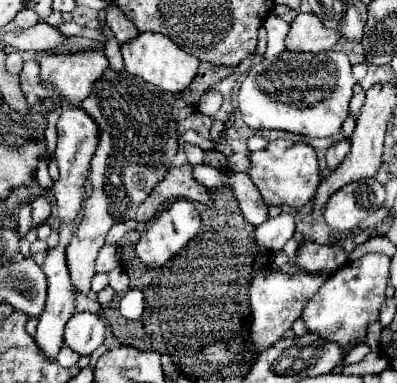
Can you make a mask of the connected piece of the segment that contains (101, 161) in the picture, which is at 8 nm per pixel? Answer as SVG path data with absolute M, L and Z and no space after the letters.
M112 68L104 70L94 82L92 94L80 102L80 108L100 126L100 142L90 170L92 194L86 200L82 222L68 246L68 270L72 282L80 294L88 294L94 276L94 260L110 226L122 220L132 220L138 206L150 196L154 186L164 180L168 168L172 168L172 156L178 152L176 122L180 110L172 92L160 90L126 70Z

